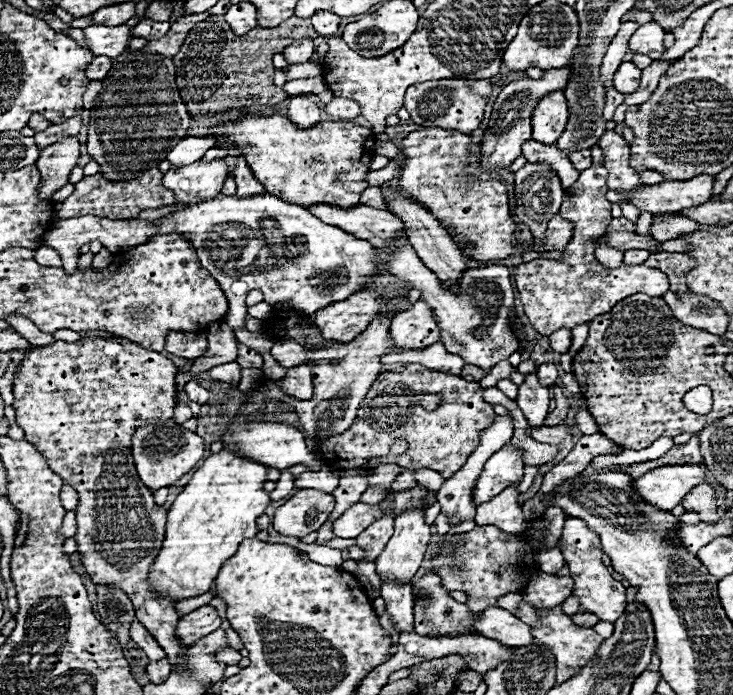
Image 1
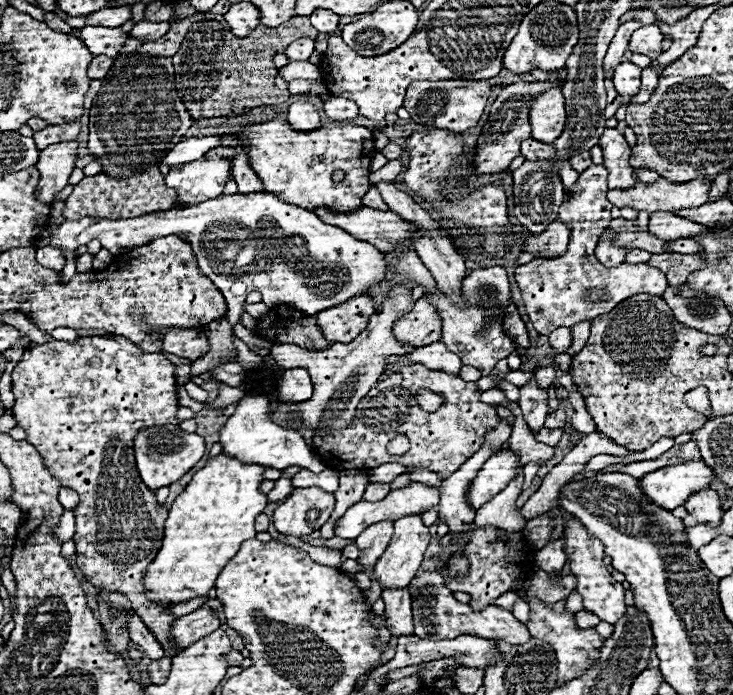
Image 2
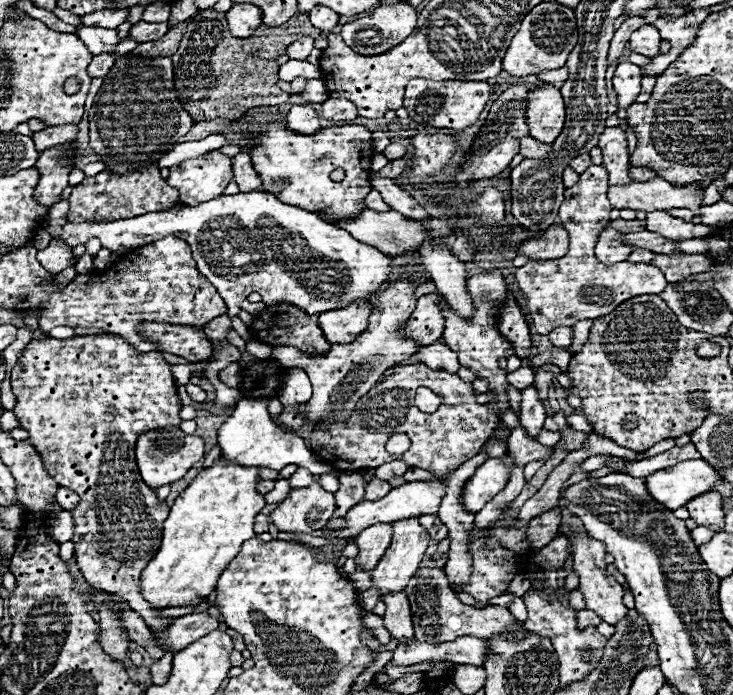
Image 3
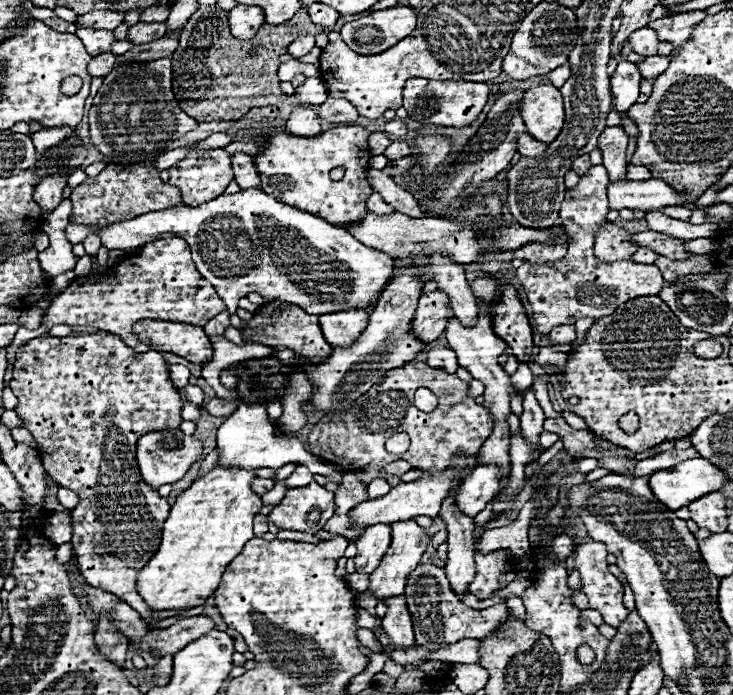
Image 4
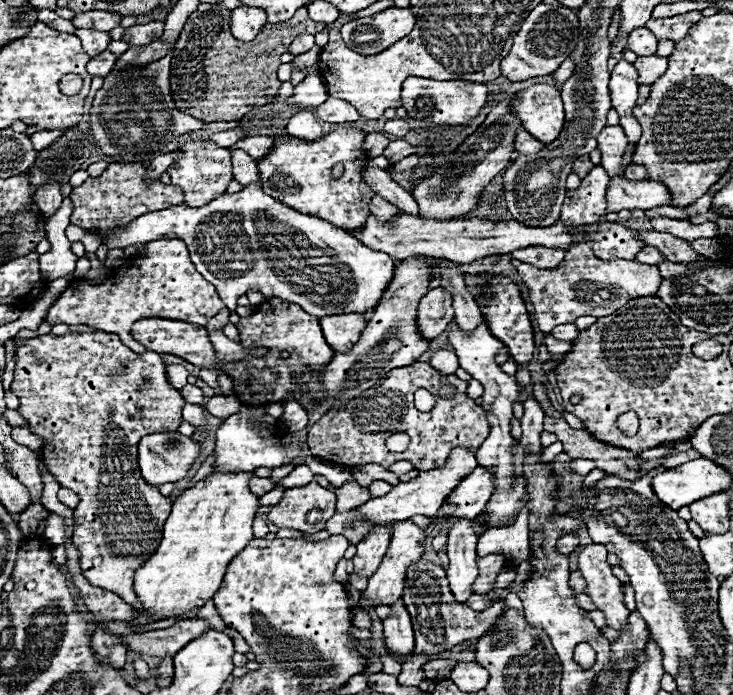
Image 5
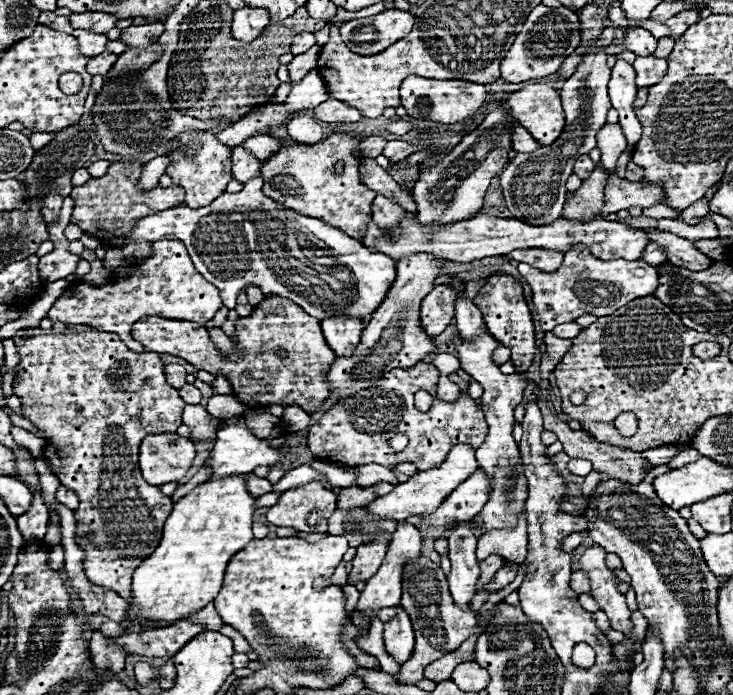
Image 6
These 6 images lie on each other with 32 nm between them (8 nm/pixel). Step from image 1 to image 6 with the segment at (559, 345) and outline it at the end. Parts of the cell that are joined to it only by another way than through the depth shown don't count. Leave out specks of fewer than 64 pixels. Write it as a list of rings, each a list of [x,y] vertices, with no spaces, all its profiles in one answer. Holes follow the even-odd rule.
[[[568,322],[568,324],[558,324],[552,332],[558,336],[558,338],[564,338],[564,340],[572,340],[580,334],[580,326],[576,322]]]

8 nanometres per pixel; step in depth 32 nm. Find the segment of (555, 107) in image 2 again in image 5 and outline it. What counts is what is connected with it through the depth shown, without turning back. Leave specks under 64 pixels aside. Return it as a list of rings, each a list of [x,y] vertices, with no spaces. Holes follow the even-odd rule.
[[[532,84],[520,90],[512,98],[512,112],[542,144],[550,144],[562,132],[564,108],[558,90],[550,84]]]

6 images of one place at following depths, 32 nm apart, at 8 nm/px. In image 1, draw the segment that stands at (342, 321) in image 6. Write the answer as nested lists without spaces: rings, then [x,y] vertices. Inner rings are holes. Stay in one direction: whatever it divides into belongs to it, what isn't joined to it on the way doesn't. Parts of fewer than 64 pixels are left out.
[[[364,288],[364,292],[356,292],[344,302],[318,310],[314,322],[326,340],[350,342],[368,328],[376,314],[380,314],[382,304],[384,300],[374,290]]]

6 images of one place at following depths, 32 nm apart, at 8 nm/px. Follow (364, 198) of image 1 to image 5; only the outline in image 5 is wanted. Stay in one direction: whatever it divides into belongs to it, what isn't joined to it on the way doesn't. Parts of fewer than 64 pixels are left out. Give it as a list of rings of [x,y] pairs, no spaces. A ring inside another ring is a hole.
[[[374,196],[370,200],[370,212],[376,216],[376,220],[380,222],[388,222],[388,220],[394,220],[396,216],[400,216],[400,210],[394,206],[394,204],[388,204],[382,196]]]

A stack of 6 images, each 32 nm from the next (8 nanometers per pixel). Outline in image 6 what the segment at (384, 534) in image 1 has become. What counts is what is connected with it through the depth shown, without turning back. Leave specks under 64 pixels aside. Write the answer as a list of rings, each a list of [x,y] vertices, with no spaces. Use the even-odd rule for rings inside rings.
[[[370,542],[358,546],[358,554],[352,560],[352,570],[348,574],[348,584],[370,580],[370,576],[374,576],[380,568],[386,556],[386,548],[388,548],[386,542]]]

